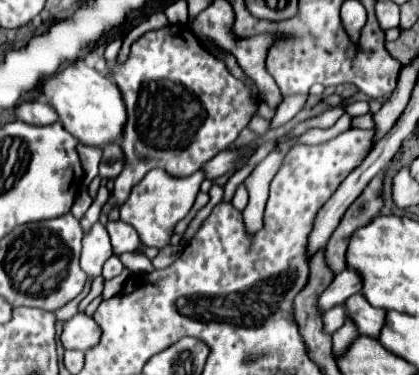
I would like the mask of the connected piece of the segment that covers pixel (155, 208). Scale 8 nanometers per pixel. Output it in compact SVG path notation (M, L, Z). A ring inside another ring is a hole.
M159 168L151 170L139 184L135 184L135 190L125 200L121 208L121 220L131 224L139 232L139 238L145 246L163 248L169 244L175 224L183 220L193 207L203 180L205 180L203 172L195 172L187 178L173 178Z

